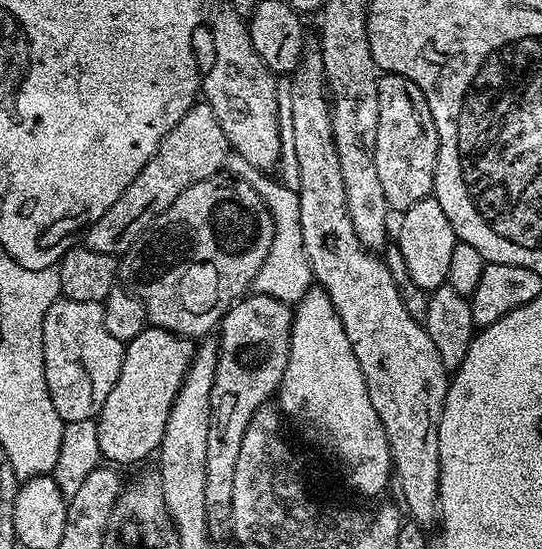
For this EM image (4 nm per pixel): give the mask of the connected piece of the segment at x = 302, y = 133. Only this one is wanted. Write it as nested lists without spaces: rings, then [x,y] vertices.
[[[310,45],[303,50],[298,58],[298,67],[288,80],[291,85],[296,158],[299,162],[300,185],[297,193],[300,199],[300,228],[313,282],[328,293],[344,325],[344,333],[348,333],[352,353],[356,353],[360,373],[364,373],[364,385],[372,400],[372,409],[376,409],[388,437],[392,475],[396,480],[396,487],[398,483],[402,490],[402,499],[406,502],[407,509],[410,510],[409,518],[422,528],[430,529],[440,519],[438,422],[444,409],[446,390],[450,388],[448,372],[444,361],[440,361],[440,353],[436,353],[436,345],[432,345],[432,337],[428,337],[425,326],[417,323],[412,313],[404,309],[404,301],[400,301],[400,293],[396,289],[396,281],[392,281],[392,273],[388,273],[385,262],[375,252],[366,250],[352,229],[352,217],[348,217],[346,208],[344,177],[340,177],[340,157],[336,153],[332,133],[332,103],[328,98],[324,57],[317,46]]]

